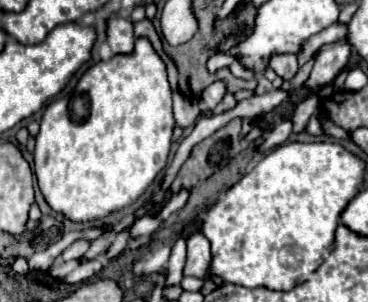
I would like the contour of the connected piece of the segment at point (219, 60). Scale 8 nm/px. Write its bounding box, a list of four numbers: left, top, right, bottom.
[207,54,238,73]

